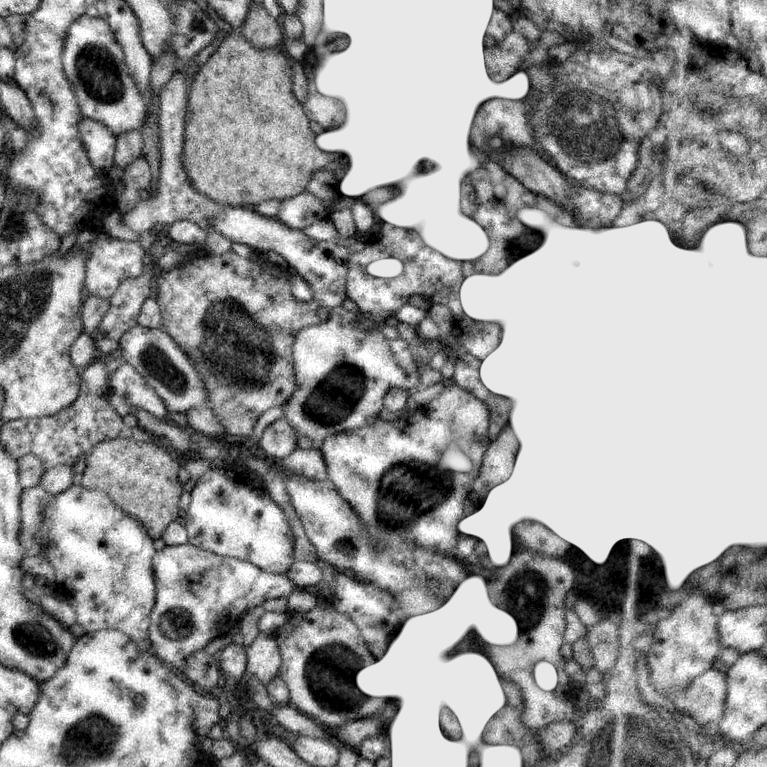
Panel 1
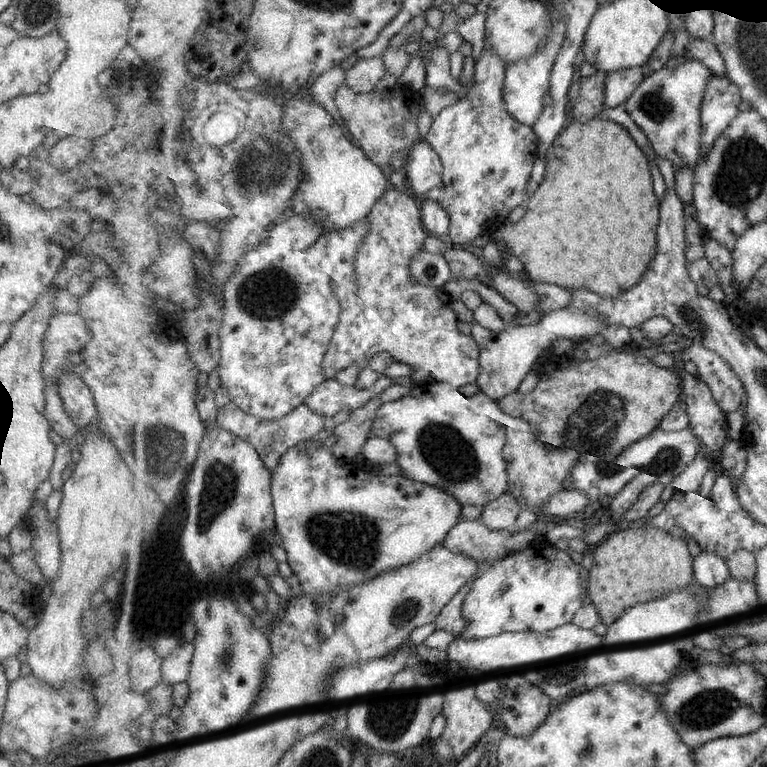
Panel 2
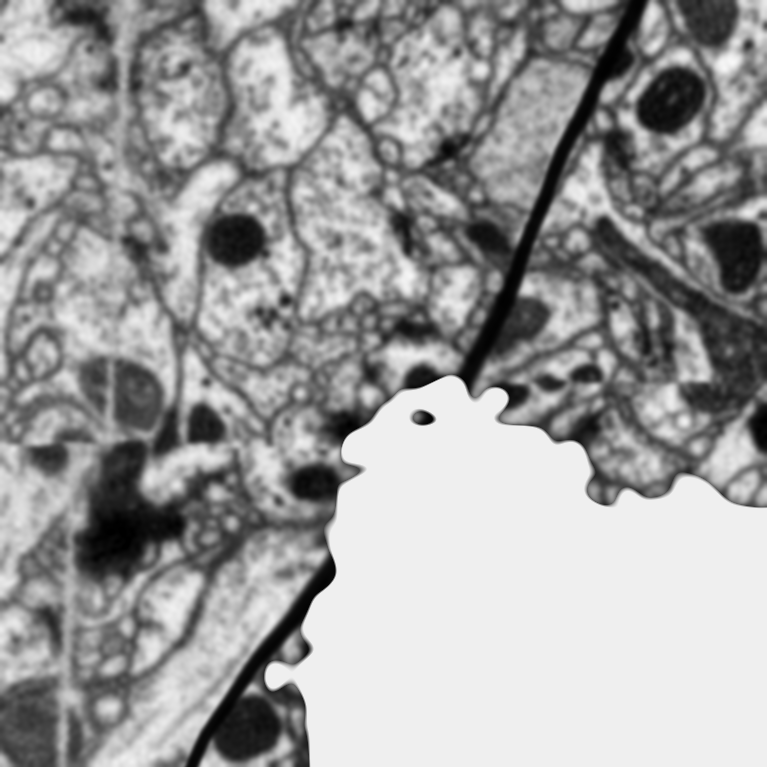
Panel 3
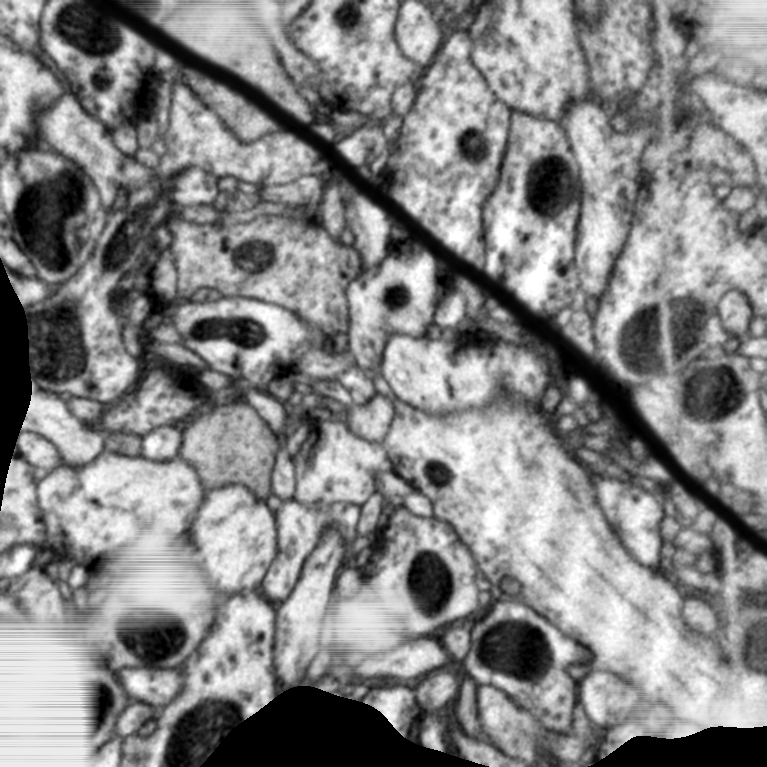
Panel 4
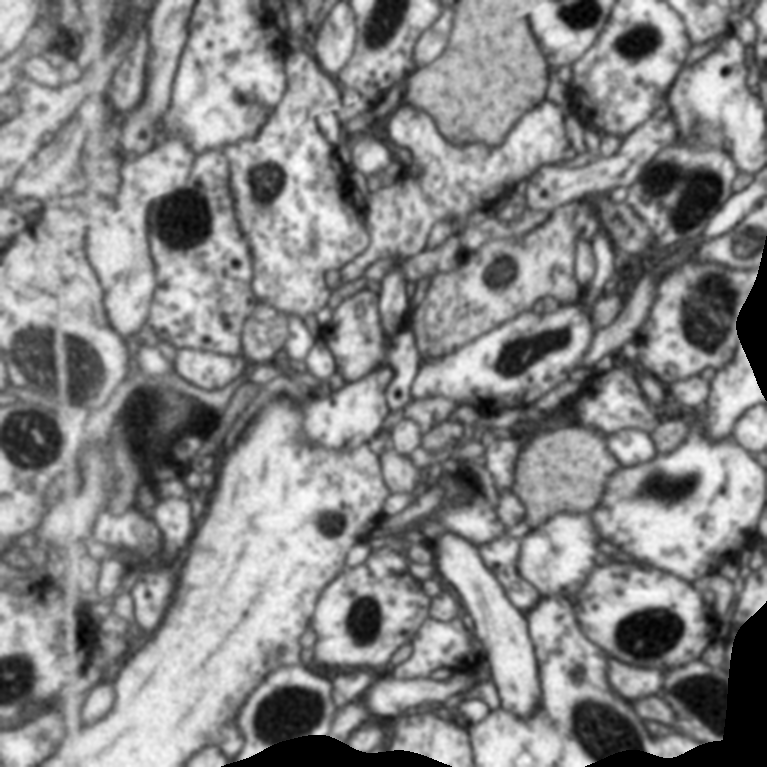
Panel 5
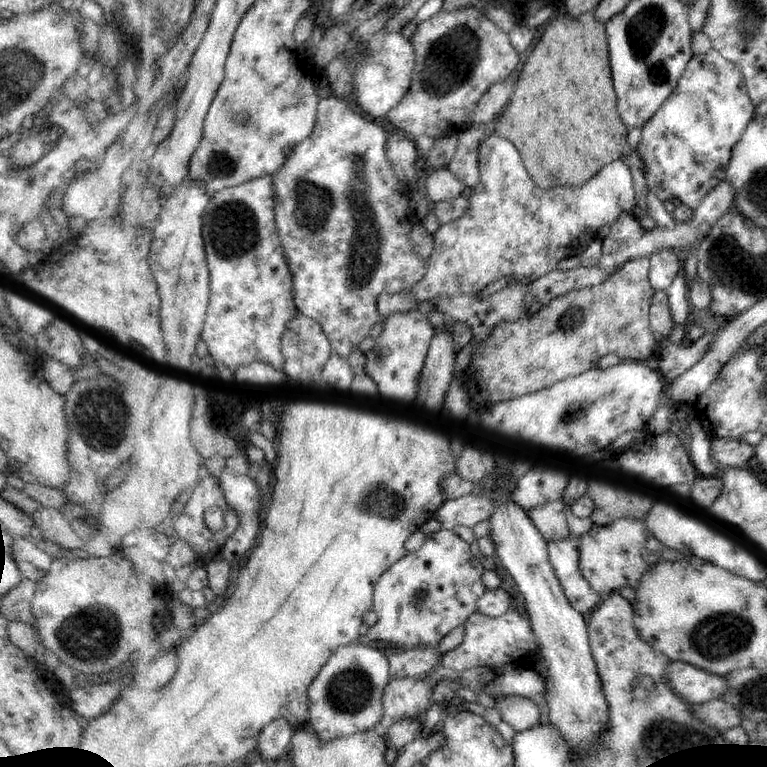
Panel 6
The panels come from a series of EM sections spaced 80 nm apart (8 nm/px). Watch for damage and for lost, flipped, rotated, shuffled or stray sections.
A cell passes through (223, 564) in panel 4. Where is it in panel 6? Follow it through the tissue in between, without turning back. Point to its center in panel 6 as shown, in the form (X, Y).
(611, 556)

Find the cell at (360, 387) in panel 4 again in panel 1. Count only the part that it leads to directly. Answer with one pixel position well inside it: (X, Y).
(279, 439)

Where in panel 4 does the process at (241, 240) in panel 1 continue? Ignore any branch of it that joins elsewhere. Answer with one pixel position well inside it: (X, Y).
(365, 214)

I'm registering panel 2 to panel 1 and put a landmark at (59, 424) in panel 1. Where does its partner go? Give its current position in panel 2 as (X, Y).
(724, 520)

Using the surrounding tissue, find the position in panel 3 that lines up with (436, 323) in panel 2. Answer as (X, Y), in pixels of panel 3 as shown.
(389, 247)

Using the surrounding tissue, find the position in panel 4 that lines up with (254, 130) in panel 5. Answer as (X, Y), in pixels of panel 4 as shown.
(515, 109)

